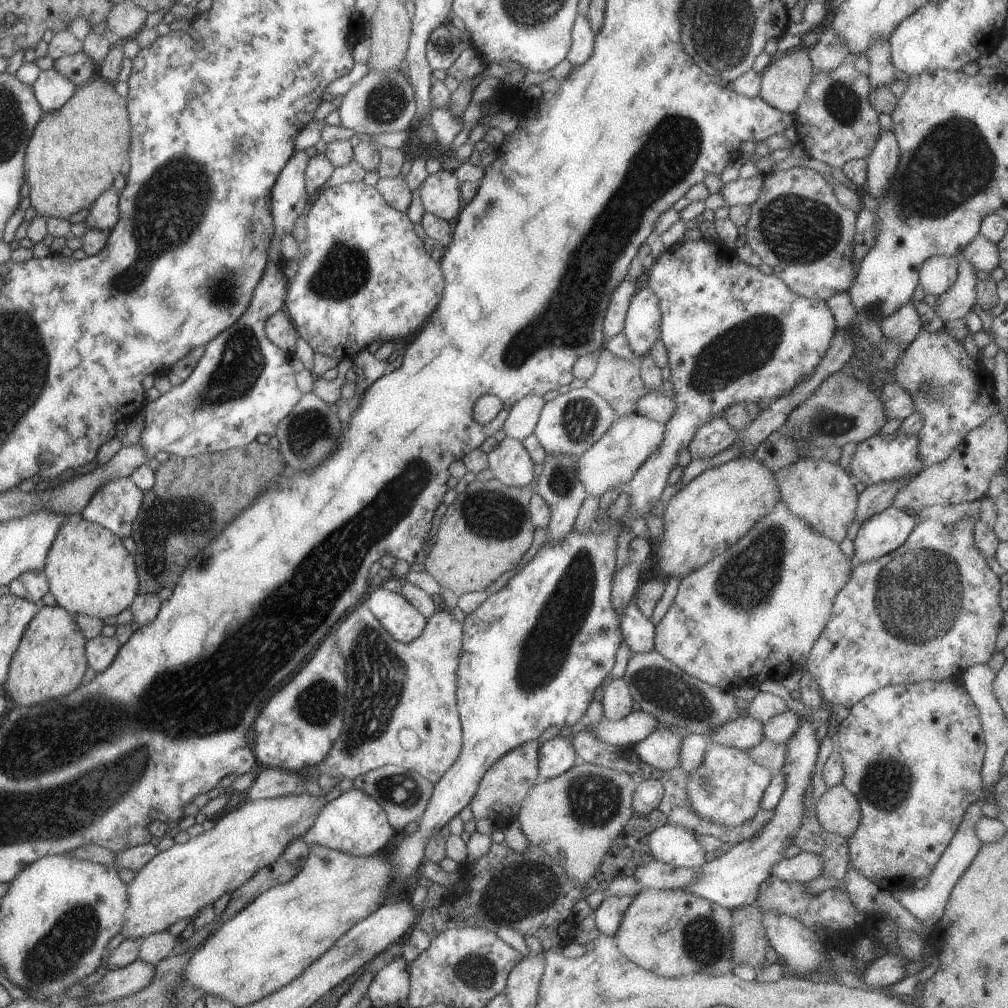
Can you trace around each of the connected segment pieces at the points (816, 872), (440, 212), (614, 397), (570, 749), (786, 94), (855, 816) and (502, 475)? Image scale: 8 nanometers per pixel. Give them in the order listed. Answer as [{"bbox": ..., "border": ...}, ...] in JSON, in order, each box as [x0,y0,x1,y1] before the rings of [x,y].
[{"bbox":[771,851,825,883],"border":[[[801,851],[790,859],[775,864],[771,874],[787,881],[807,883],[825,872],[824,859],[818,854]]]},{"bbox":[420,169,464,220],"border":[[[445,169],[428,175],[420,186],[423,207],[438,218],[456,220],[464,205],[460,185],[459,178]]]},{"bbox":[585,348,650,416],"border":[[[606,348],[597,355],[596,370],[585,384],[605,398],[618,416],[634,413],[635,400],[650,391],[640,376],[638,364],[618,358]]]},{"bbox":[539,735,576,779],"border":[[[561,735],[546,740],[539,746],[540,779],[551,779],[571,769],[576,758],[573,741]]]},{"bbox":[760,50,814,113],"border":[[[807,50],[775,56],[763,70],[760,98],[785,113],[795,113],[814,76]]]},{"bbox":[815,782,861,837],"border":[[[843,782],[828,787],[815,803],[817,821],[824,830],[849,837],[860,826],[861,808],[858,799]]]},{"bbox":[487,436,539,487],"border":[[[507,436],[487,455],[494,478],[506,486],[523,487],[535,482],[539,469],[521,440]]]}]

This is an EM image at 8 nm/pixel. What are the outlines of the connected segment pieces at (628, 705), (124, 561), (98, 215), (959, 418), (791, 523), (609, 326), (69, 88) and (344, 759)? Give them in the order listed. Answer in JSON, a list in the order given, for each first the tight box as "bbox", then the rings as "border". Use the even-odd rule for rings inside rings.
[{"bbox":[604,678,634,721],"border":[[[624,678],[613,679],[604,688],[604,718],[619,721],[626,718],[634,708],[633,696]]]},{"bbox":[45,514,139,619],"border":[[[80,514],[72,515],[60,528],[45,558],[45,574],[56,602],[71,614],[99,619],[120,614],[139,594],[139,576],[135,556],[124,547],[122,539],[101,524],[90,522]]]},{"bbox":[85,186,120,231],"border":[[[113,186],[104,191],[89,209],[85,220],[87,228],[111,231],[120,218],[119,202],[119,194]]]},{"bbox":[895,319,999,469],"border":[[[927,319],[924,320],[924,326],[922,326],[924,332],[917,336],[910,346],[907,346],[901,359],[898,359],[895,364],[896,383],[910,393],[914,412],[920,413],[923,418],[924,426],[917,434],[922,469],[944,462],[965,439],[968,432],[983,425],[993,414],[999,412],[991,373],[981,364],[981,359],[970,356],[964,349],[964,342],[949,334],[945,326],[939,332],[929,332],[925,329],[926,325]]]},{"bbox":[655,501,853,691],"border":[[[780,501],[771,513],[762,517],[756,525],[754,525],[748,534],[745,534],[736,544],[721,552],[716,558],[707,562],[704,566],[696,569],[684,579],[681,580],[677,594],[670,605],[668,611],[660,622],[655,626],[655,649],[671,660],[681,668],[685,673],[699,678],[702,682],[716,685],[732,691],[735,688],[744,685],[757,686],[768,678],[774,680],[782,680],[788,676],[796,668],[805,668],[806,660],[810,656],[813,644],[818,640],[820,634],[830,617],[835,596],[845,587],[845,584],[850,580],[851,572],[853,571],[853,562],[851,558],[846,556],[840,549],[840,545],[832,539],[822,536],[816,532],[810,525],[805,523],[800,517],[797,517],[793,512],[788,510],[787,504]]]},{"bbox":[604,278,637,340],"border":[[[628,278],[614,289],[604,321],[605,340],[623,332],[630,303],[637,290],[636,283]]]},{"bbox":[33,67,77,114],"border":[[[54,67],[42,71],[33,84],[34,94],[44,114],[61,110],[61,106],[72,98],[77,86],[64,78]]]},{"bbox":[247,603,463,800],"border":[[[365,603],[361,606],[354,608],[354,611],[349,612],[348,617],[336,625],[334,634],[337,636],[337,647],[341,652],[341,655],[346,661],[346,674],[348,674],[348,694],[346,694],[346,706],[344,713],[345,728],[338,737],[338,740],[332,745],[328,756],[319,764],[306,772],[295,773],[287,771],[281,768],[264,768],[258,776],[253,780],[253,785],[250,791],[247,792],[247,800],[256,799],[273,799],[279,796],[297,795],[306,792],[306,779],[312,775],[319,775],[321,772],[328,773],[330,776],[337,778],[343,776],[346,779],[355,779],[358,775],[366,774],[372,769],[383,767],[384,765],[398,765],[404,767],[410,771],[416,771],[420,776],[429,780],[432,784],[436,784],[443,776],[444,773],[451,768],[456,762],[456,759],[460,756],[461,748],[463,745],[463,730],[461,727],[460,715],[457,705],[457,676],[461,657],[461,648],[463,647],[463,624],[451,613],[450,609],[442,606],[428,619],[423,633],[412,642],[401,643],[393,638],[392,635],[382,626],[382,623],[372,614],[372,611],[367,607]],[[402,728],[408,728],[408,730],[414,730],[420,739],[420,746],[416,750],[408,750],[400,744],[398,734]]]}]

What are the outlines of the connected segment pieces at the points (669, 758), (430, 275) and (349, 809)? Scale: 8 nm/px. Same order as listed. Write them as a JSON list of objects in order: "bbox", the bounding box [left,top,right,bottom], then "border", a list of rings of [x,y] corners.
[{"bbox":[634,727,682,771],"border":[[[664,727],[637,742],[634,750],[642,762],[652,768],[669,771],[680,766],[680,746],[682,737]]]},{"bbox":[284,182,445,360],"border":[[[363,182],[344,183],[338,186],[324,187],[313,197],[305,214],[305,224],[306,228],[308,228],[308,234],[304,241],[308,244],[309,249],[304,258],[299,260],[300,268],[294,281],[288,283],[284,309],[289,314],[289,318],[292,319],[299,336],[308,342],[312,350],[315,353],[342,360],[342,358],[350,359],[350,354],[356,354],[356,350],[367,348],[372,342],[406,342],[413,338],[412,334],[418,332],[426,324],[428,316],[432,314],[432,310],[440,302],[445,278],[441,261],[436,261],[428,255],[424,247],[424,241],[414,231],[415,224],[410,221],[406,213],[392,208],[375,186],[373,187]]]},{"bbox":[303,788,395,857],"border":[[[353,788],[325,804],[312,828],[303,836],[308,845],[322,845],[355,857],[370,856],[386,848],[395,830],[387,819],[386,811],[365,792]]]}]

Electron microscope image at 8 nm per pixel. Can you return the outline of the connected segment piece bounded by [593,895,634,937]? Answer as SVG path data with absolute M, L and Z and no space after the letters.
M608 896L593 912L596 926L600 932L608 936L614 936L620 926L625 910L631 905L634 897Z

